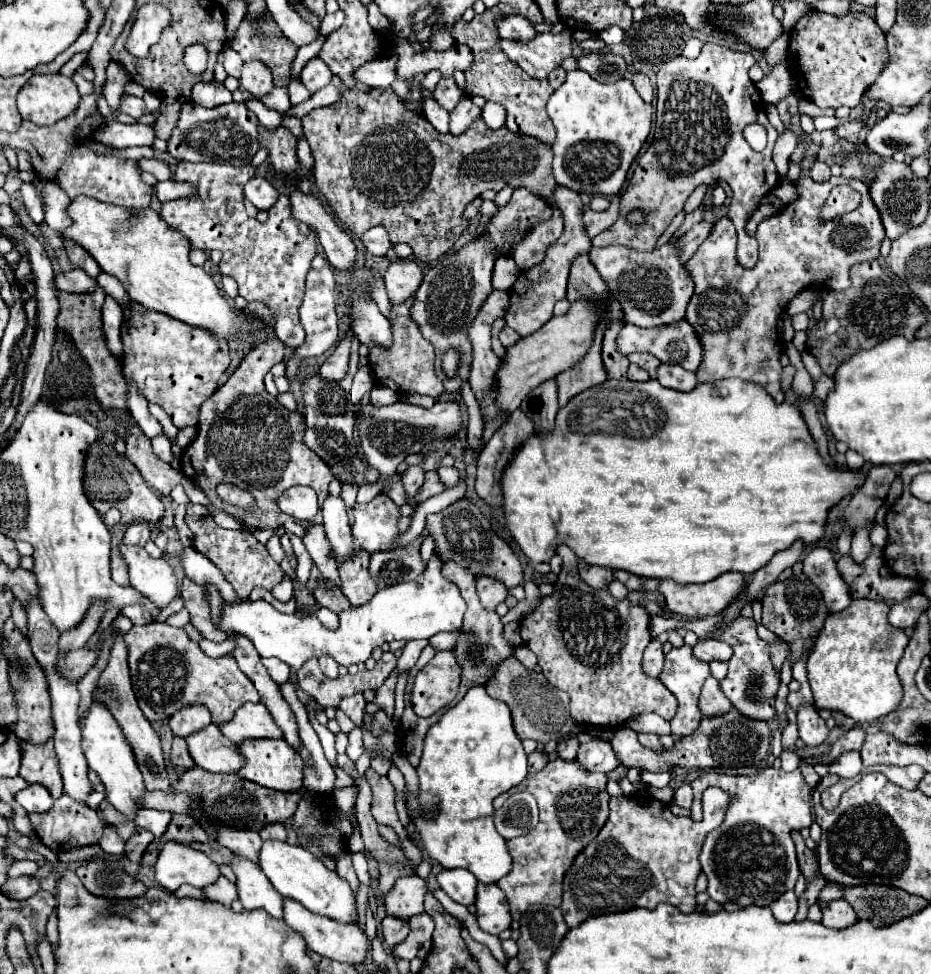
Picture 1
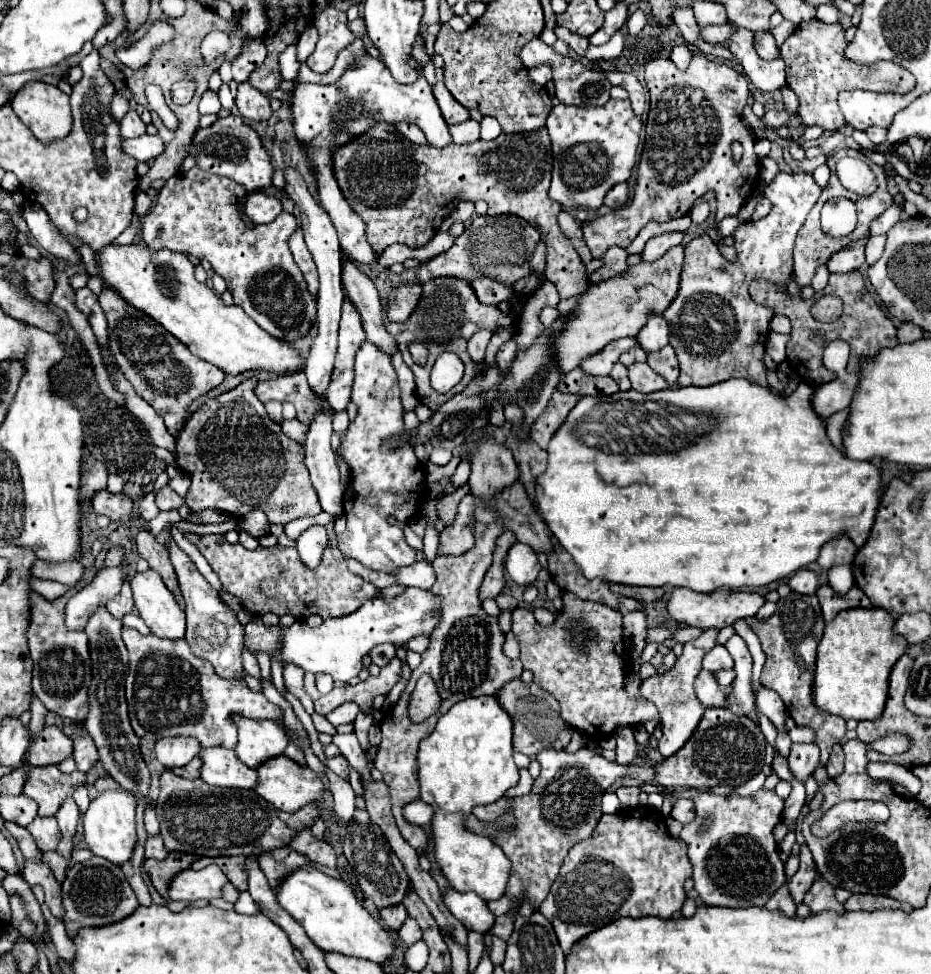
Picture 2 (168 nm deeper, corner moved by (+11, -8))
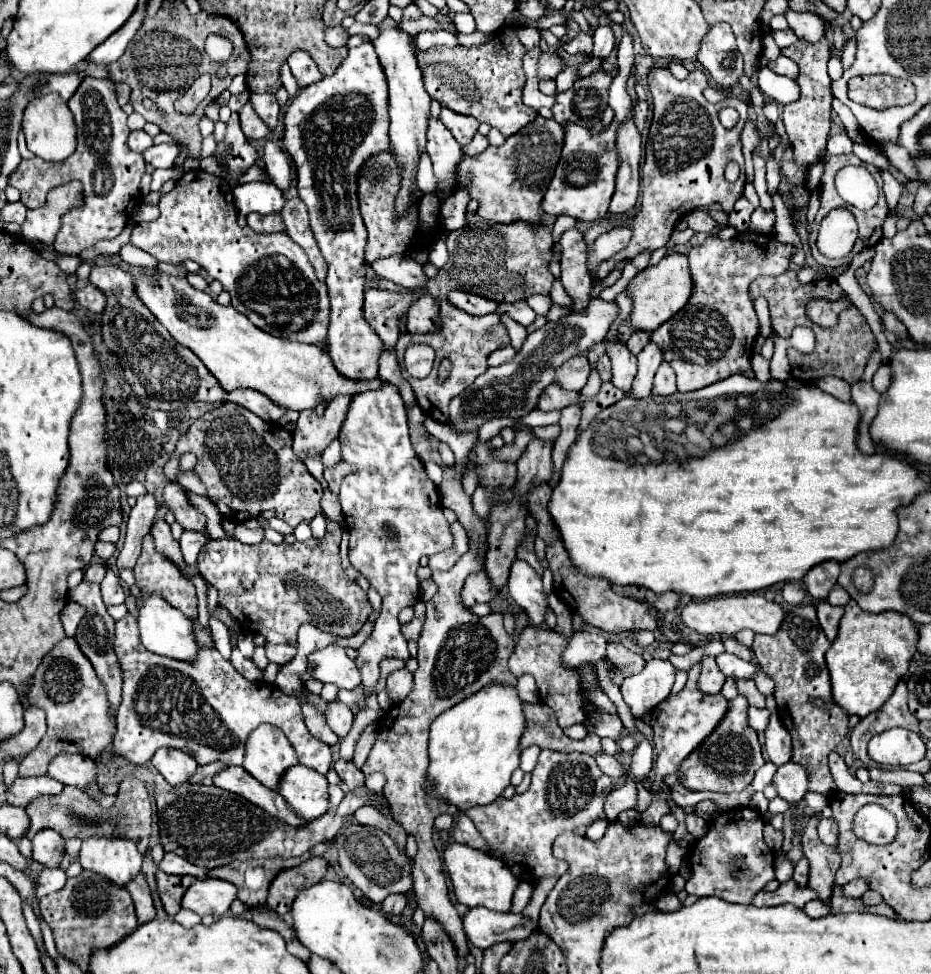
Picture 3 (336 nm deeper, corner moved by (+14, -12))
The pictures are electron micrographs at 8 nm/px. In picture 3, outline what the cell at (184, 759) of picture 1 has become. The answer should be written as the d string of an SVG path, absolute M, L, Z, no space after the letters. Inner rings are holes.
M220 761L212 762L212 764L204 764L204 766L198 766L198 770L196 770L196 774L194 774L194 778L190 778L189 782L194 784L212 784L212 774L214 772L218 772L218 770L222 770L224 768L224 764Z

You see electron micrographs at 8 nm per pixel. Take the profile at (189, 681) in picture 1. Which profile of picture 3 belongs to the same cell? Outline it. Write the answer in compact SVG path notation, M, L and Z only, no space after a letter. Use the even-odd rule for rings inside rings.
M134 616L116 622L114 650L124 674L114 748L116 754L128 758L132 764L148 762L162 746L198 754L198 758L194 758L198 764L214 760L226 766L242 764L244 742L250 730L268 722L286 734L300 764L320 774L328 772L332 764L330 746L308 732L298 700L286 696L274 684L248 682L218 650L198 650L196 658L186 662L152 654L144 650L140 642Z

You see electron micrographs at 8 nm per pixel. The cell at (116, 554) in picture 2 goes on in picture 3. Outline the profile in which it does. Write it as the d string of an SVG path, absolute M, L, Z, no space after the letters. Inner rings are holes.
M90 564L84 572L84 580L88 582L102 582L102 578L106 576L106 564Z

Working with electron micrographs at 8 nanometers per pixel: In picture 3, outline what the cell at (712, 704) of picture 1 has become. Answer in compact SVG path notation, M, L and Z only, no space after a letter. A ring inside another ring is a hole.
M710 656L702 658L702 674L700 674L700 680L698 680L698 690L714 696L722 690L724 682L726 682L726 676L718 670L714 658L710 658Z

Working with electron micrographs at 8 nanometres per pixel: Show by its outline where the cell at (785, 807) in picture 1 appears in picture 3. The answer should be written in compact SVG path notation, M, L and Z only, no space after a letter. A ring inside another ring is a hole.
M752 808L722 812L688 854L690 878L686 892L698 898L716 896L734 904L752 904L754 896L774 880L774 852L764 842L762 830L764 818Z

